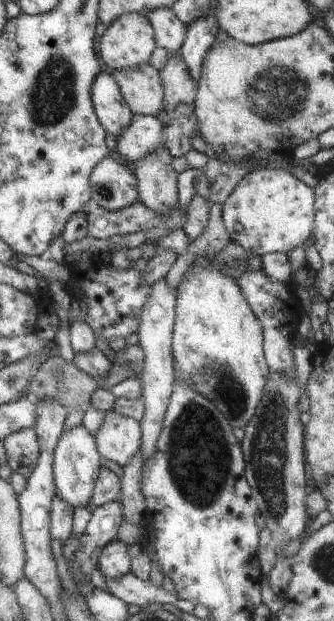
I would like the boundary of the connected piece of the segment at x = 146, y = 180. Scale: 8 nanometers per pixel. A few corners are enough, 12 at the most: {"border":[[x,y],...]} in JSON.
{"border":[[163,146],[134,163],[140,200],[160,214],[180,201]]}

